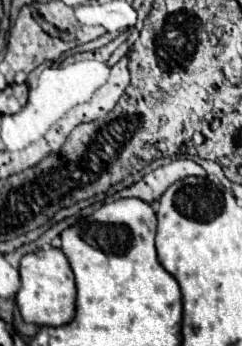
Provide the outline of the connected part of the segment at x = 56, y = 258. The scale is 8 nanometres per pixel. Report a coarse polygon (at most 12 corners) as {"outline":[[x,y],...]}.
{"outline":[[66,255],[20,261],[16,305],[26,323],[66,325],[76,285]]}

